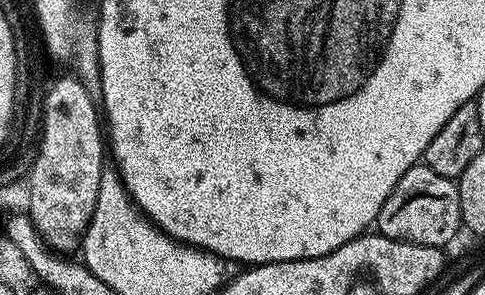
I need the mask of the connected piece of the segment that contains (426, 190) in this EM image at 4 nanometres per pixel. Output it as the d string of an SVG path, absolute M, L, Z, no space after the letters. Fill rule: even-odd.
M424 163L414 165L405 172L403 179L399 179L399 183L383 203L375 225L376 228L381 228L378 229L380 236L391 241L445 247L462 225L456 180L431 171Z

